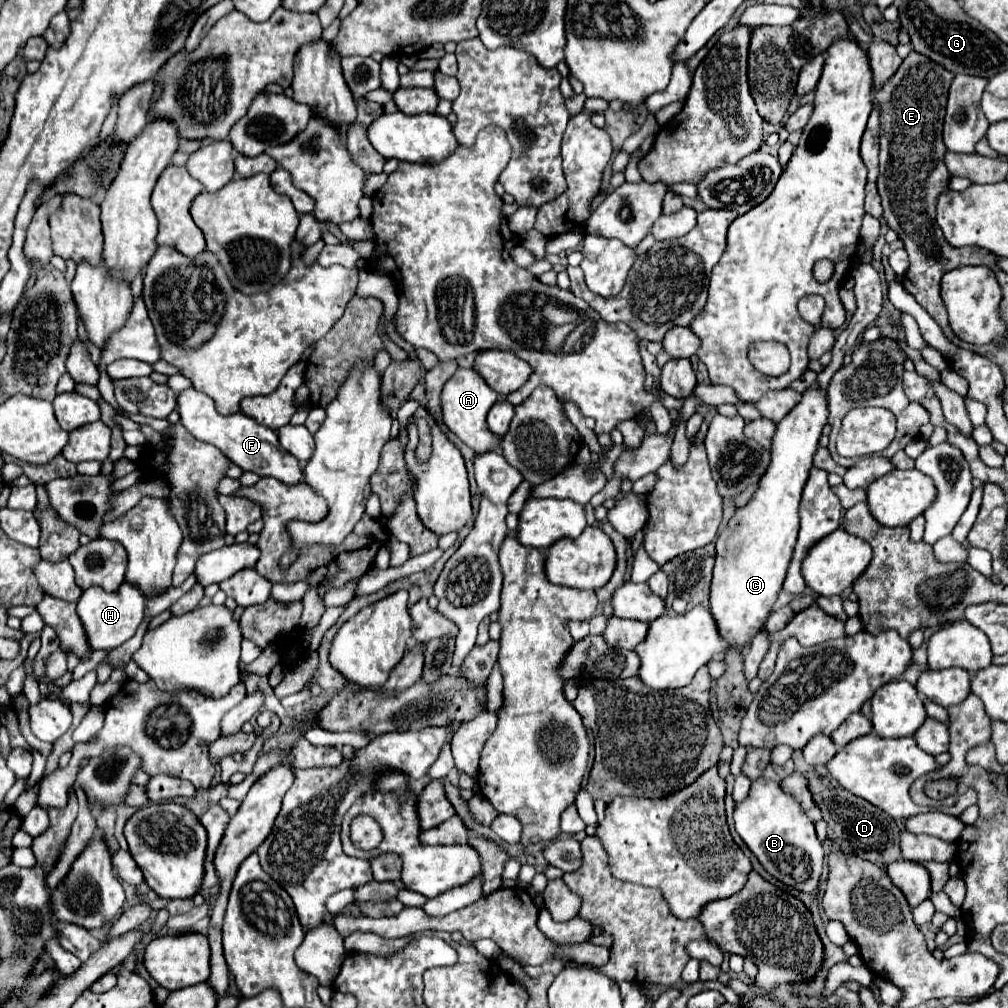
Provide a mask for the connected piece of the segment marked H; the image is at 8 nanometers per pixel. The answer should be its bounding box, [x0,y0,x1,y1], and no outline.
[78,581,146,651]

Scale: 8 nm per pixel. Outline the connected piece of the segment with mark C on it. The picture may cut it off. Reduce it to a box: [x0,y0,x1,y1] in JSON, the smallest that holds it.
[710,385,828,653]

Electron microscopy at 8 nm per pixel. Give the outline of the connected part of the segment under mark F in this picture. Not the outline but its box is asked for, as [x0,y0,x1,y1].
[178,389,302,485]

